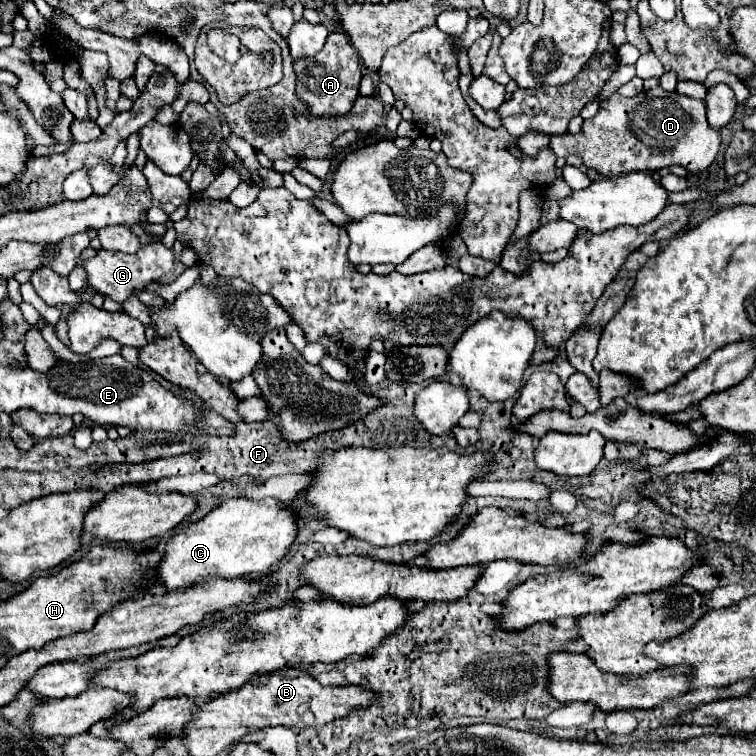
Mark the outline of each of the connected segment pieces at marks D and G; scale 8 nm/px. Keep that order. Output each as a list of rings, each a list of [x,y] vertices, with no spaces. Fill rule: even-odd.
[[[656,86],[652,90],[642,90],[632,98],[622,94],[610,96],[600,104],[594,118],[584,120],[578,134],[552,136],[550,148],[558,158],[566,158],[570,154],[580,156],[586,168],[596,168],[606,178],[628,174],[632,170],[654,172],[672,164],[680,164],[688,172],[696,174],[714,162],[720,150],[720,132],[708,126],[704,100],[666,92]]]
[[[146,244],[136,254],[100,250],[94,258],[88,258],[88,260],[78,258],[76,266],[86,270],[88,282],[90,286],[94,286],[96,292],[110,296],[116,302],[124,302],[126,298],[138,294],[146,284],[160,280],[160,276],[164,276],[164,272],[170,272],[174,264],[172,264],[172,250],[168,250],[162,244]]]

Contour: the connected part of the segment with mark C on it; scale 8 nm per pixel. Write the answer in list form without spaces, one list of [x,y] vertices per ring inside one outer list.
[[[230,498],[200,522],[194,522],[182,528],[176,536],[172,536],[172,540],[166,544],[166,554],[160,562],[160,582],[168,590],[172,590],[206,582],[210,576],[236,578],[244,574],[264,574],[272,564],[280,562],[286,556],[296,536],[298,536],[298,518],[292,510],[288,510],[286,502],[280,502],[278,498],[262,498],[262,500]]]

